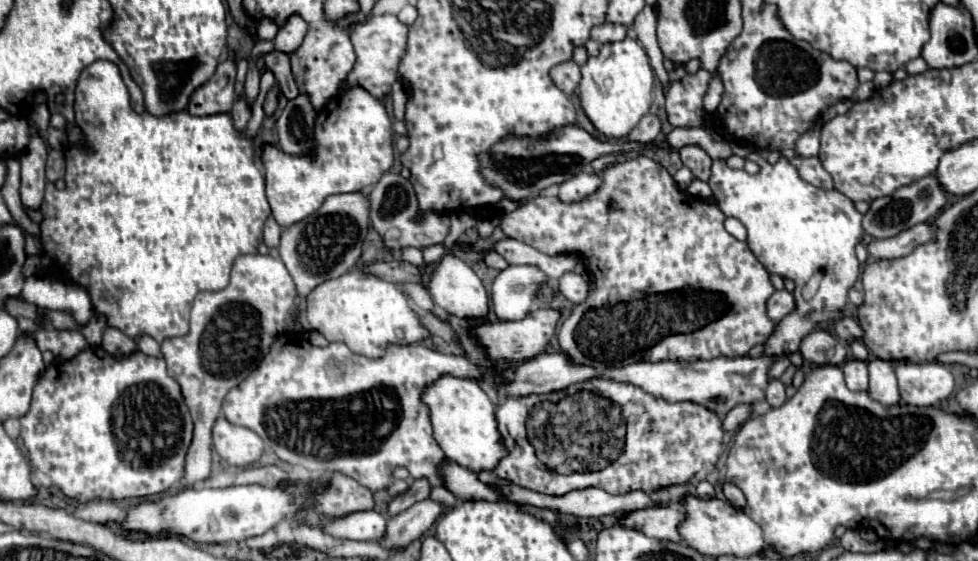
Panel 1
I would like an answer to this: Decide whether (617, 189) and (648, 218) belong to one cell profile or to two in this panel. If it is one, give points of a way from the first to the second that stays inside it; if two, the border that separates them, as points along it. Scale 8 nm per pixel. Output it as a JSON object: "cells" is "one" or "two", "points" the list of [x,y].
{"cells":"one","points":[[631,201],[649,208]]}

